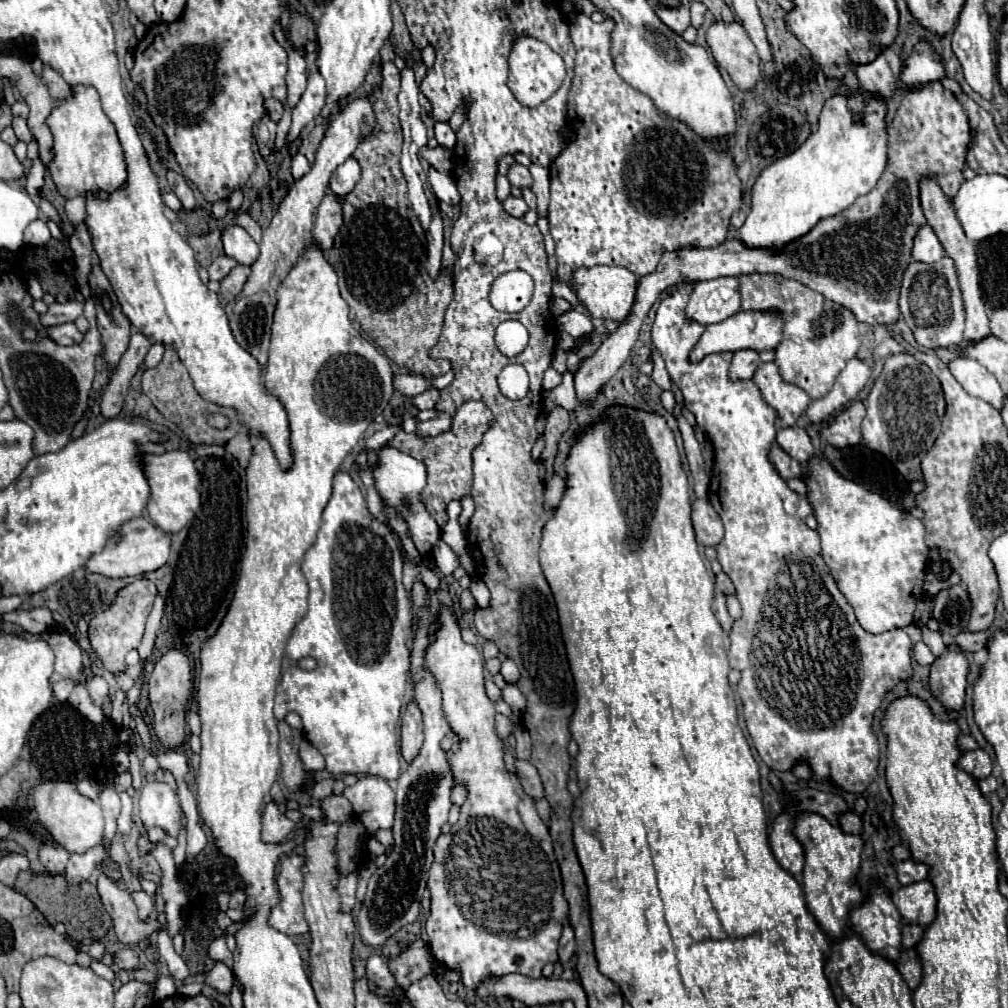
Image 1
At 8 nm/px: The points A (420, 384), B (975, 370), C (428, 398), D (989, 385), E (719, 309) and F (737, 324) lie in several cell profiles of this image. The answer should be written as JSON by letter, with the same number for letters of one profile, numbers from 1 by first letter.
{"A":1,"B":2,"C":3,"D":2,"E":4,"F":5}

